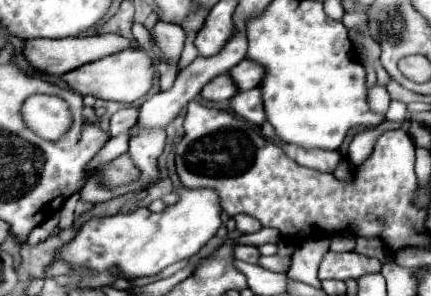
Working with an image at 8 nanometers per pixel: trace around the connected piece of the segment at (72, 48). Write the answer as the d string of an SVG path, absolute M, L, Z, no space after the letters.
M96 33L96 35L88 35L88 37L66 37L66 39L30 39L24 47L24 55L26 59L48 73L68 73L72 69L78 69L80 65L98 61L102 57L120 53L124 49L130 47L140 47L140 43L136 39L126 39L120 33Z

